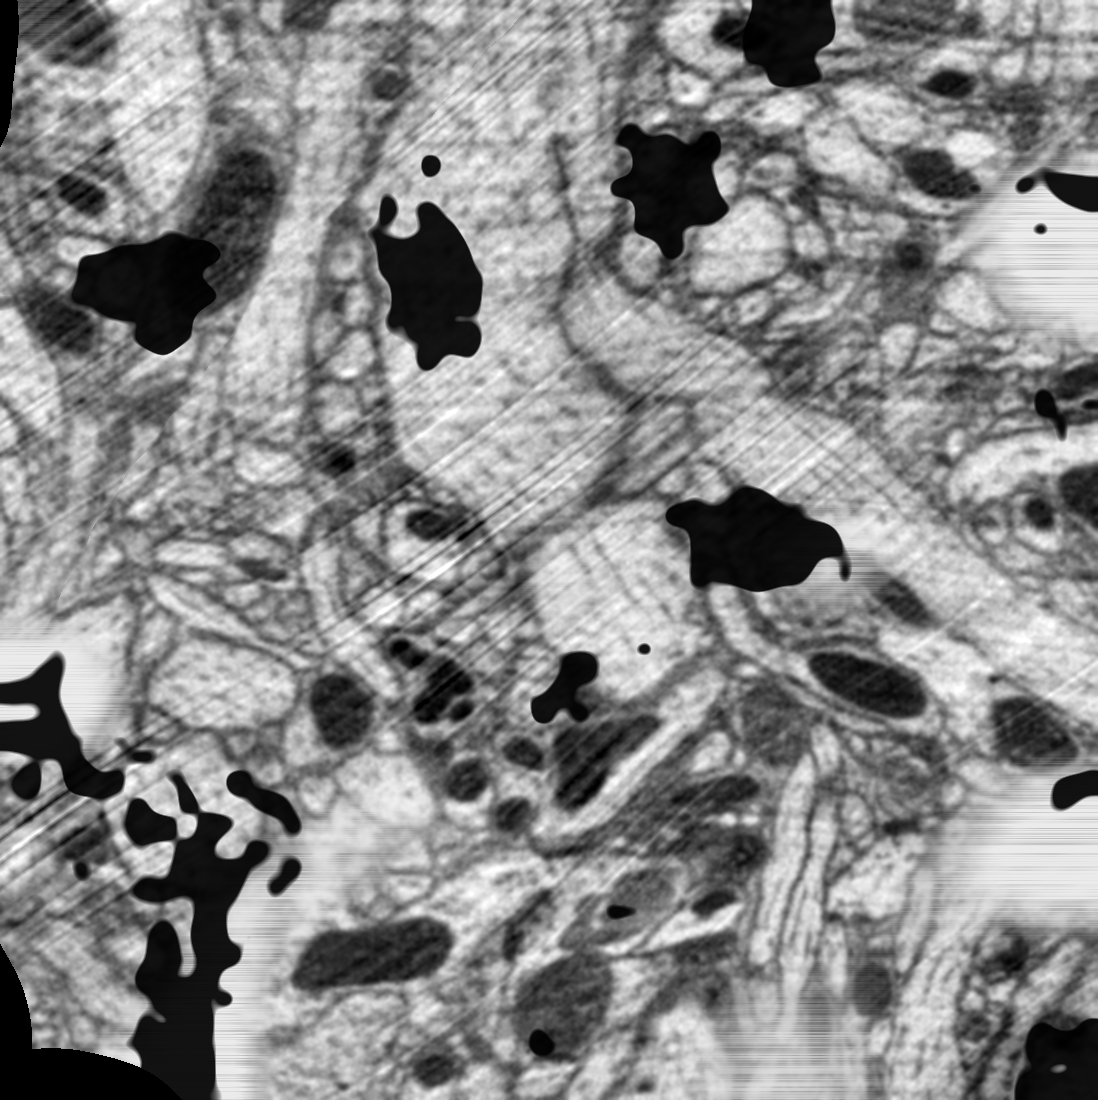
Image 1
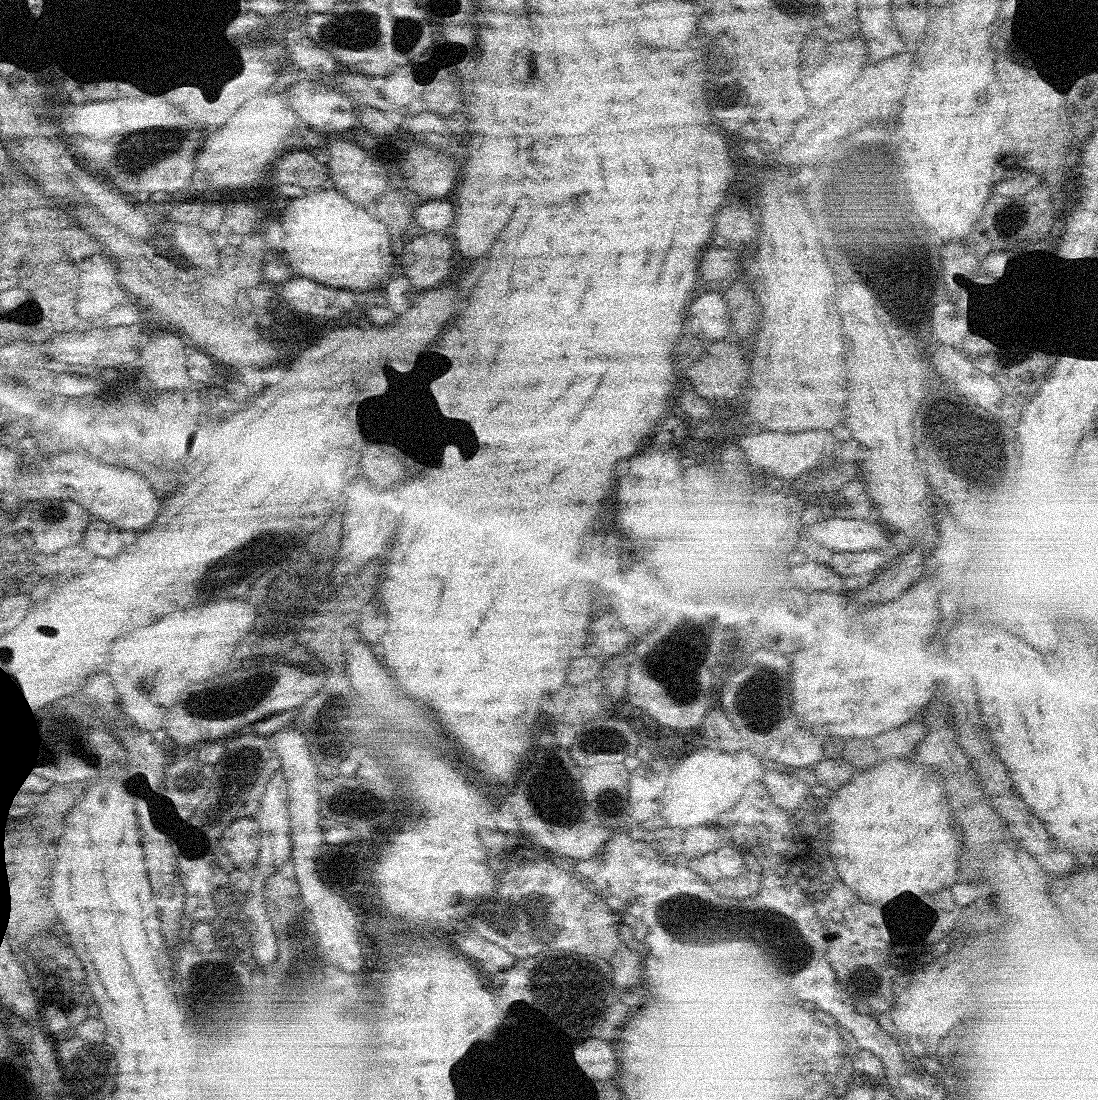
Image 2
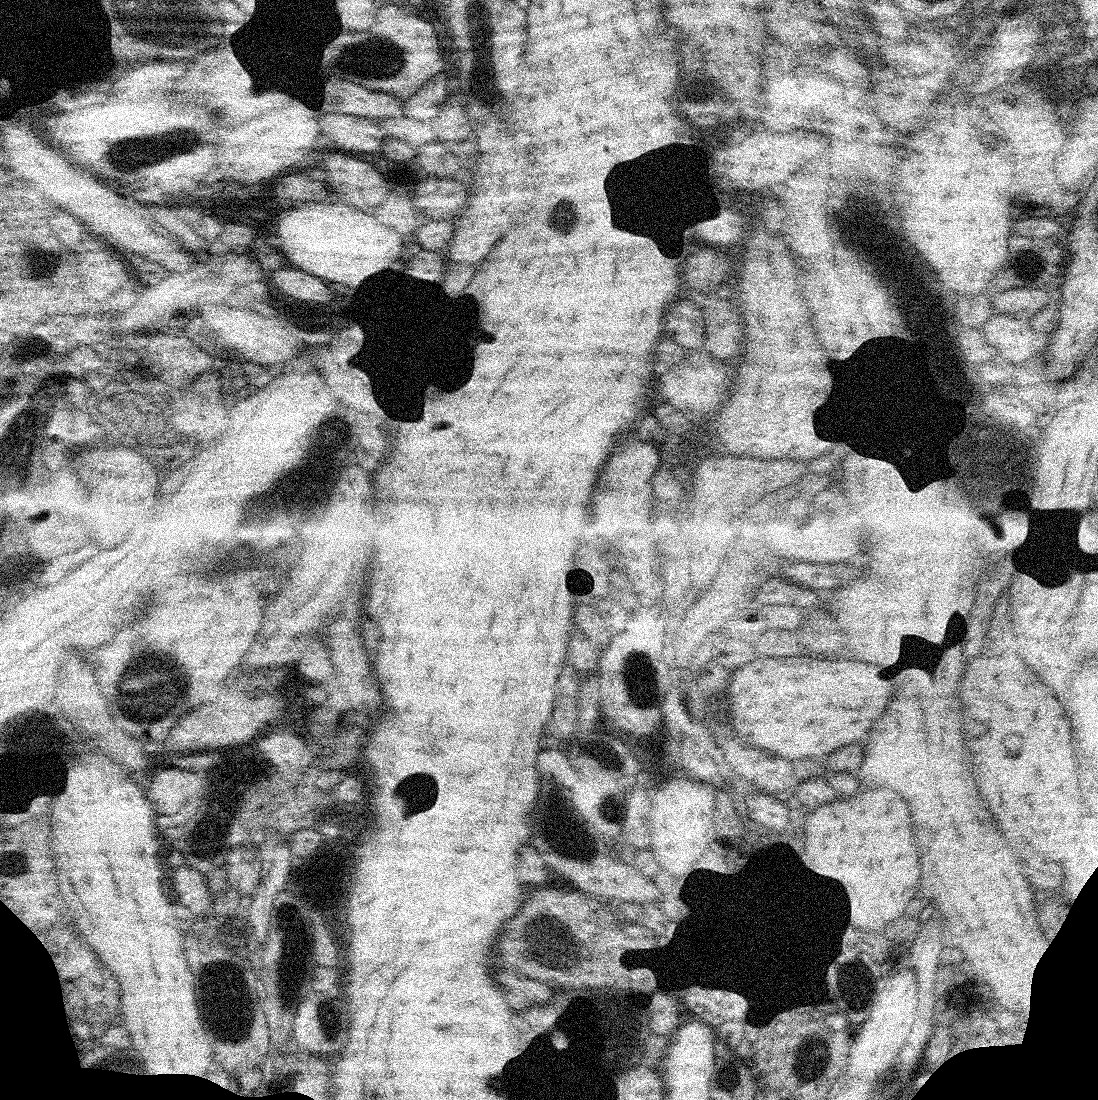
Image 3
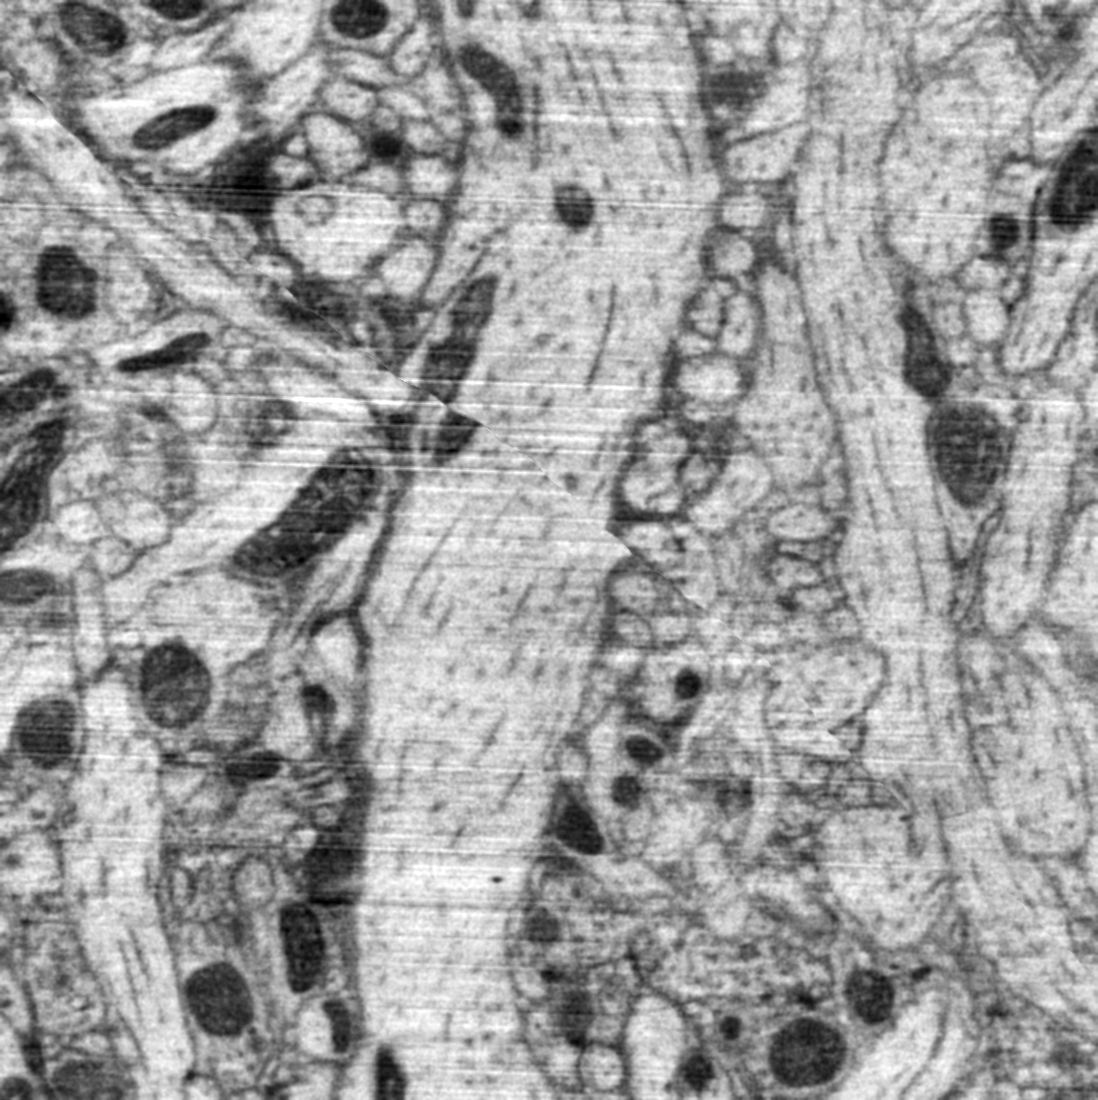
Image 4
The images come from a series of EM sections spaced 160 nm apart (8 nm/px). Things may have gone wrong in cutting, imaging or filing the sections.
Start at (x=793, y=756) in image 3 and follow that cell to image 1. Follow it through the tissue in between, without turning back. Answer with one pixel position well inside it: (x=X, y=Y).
(x=215, y=685)

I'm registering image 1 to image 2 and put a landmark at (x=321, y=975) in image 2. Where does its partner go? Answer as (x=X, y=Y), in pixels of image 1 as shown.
(x=789, y=955)

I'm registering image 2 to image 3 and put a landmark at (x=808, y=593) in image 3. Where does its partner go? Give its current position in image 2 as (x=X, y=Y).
(x=823, y=583)

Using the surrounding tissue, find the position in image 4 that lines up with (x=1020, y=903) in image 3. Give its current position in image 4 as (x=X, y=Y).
(x=1038, y=903)

